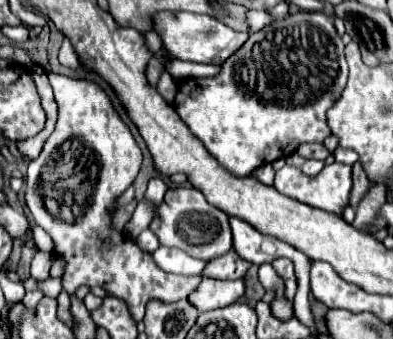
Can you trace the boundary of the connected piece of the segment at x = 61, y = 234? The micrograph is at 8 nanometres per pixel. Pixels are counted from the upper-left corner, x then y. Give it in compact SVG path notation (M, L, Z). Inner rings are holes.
M47 72L47 76L55 92L55 102L59 104L59 120L39 158L29 162L23 200L31 210L35 224L51 236L53 252L65 260L65 272L61 276L63 290L73 296L79 286L105 286L107 296L121 298L129 306L133 320L141 322L149 300L167 304L183 300L199 286L201 276L177 276L163 272L153 262L149 252L143 252L133 238L113 228L113 212L117 210L115 200L133 184L141 166L141 150L125 122L115 112L109 96L95 82L71 80L57 72ZM55 154L73 154L73 158L79 154L79 158L97 162L97 186L93 188L91 206L73 224L53 218L53 214L45 210L43 198L37 194L41 170L55 158Z

